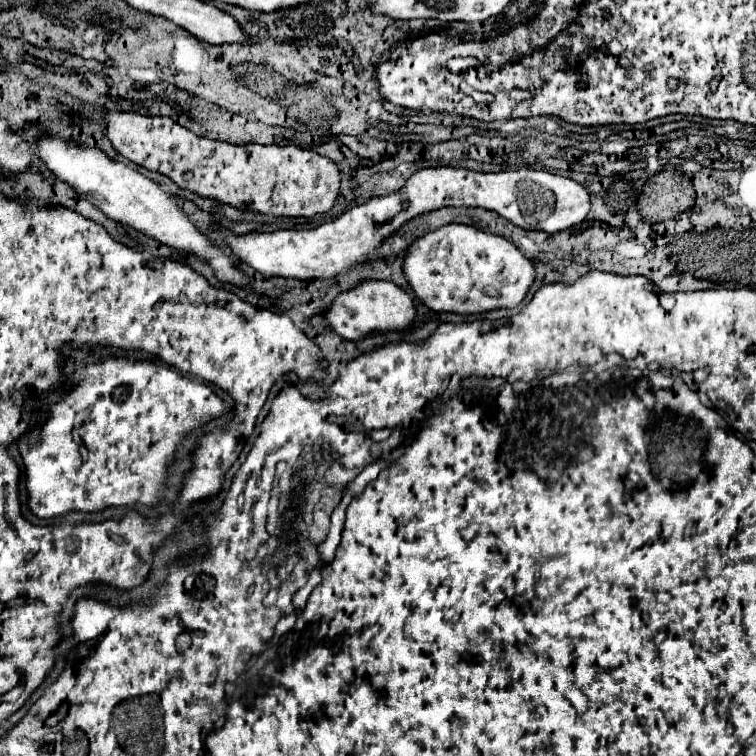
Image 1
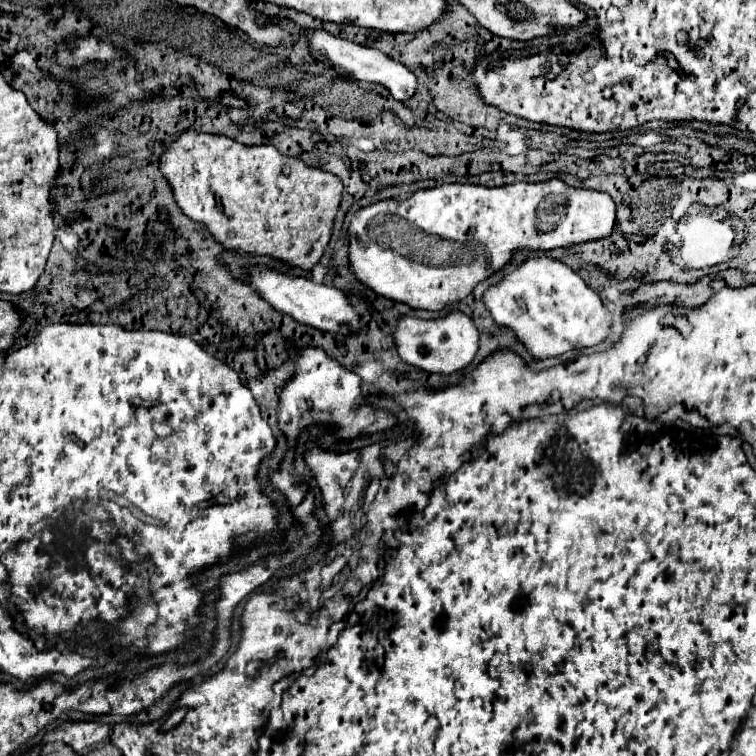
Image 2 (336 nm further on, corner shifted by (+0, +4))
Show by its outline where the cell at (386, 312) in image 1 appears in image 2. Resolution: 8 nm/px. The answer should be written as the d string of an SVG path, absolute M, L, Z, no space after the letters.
M451 311L439 319L419 319L419 317L411 317L411 315L401 315L395 321L393 341L395 341L399 357L405 363L415 365L429 373L449 375L461 367L467 367L473 361L477 347L479 347L479 343L477 343L479 333L477 333L473 321L461 311Z

